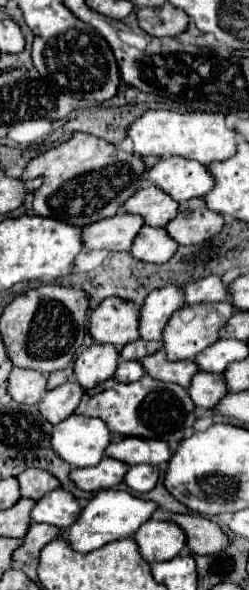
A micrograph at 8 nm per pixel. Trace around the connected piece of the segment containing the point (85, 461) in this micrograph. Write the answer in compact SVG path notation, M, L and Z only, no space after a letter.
M73 414L53 426L49 442L61 460L73 468L85 468L99 464L109 438L103 420Z

